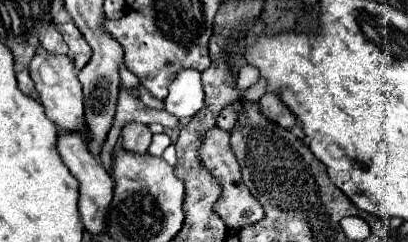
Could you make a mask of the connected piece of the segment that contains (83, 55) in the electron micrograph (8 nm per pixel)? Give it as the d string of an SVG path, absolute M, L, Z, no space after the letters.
M69 21L69 23L59 23L57 29L59 29L59 33L63 35L65 43L69 45L69 57L73 59L75 67L77 67L77 69L83 69L83 67L87 65L89 57L91 57L91 47L85 43L81 31L77 31L77 27L75 27L73 21Z

